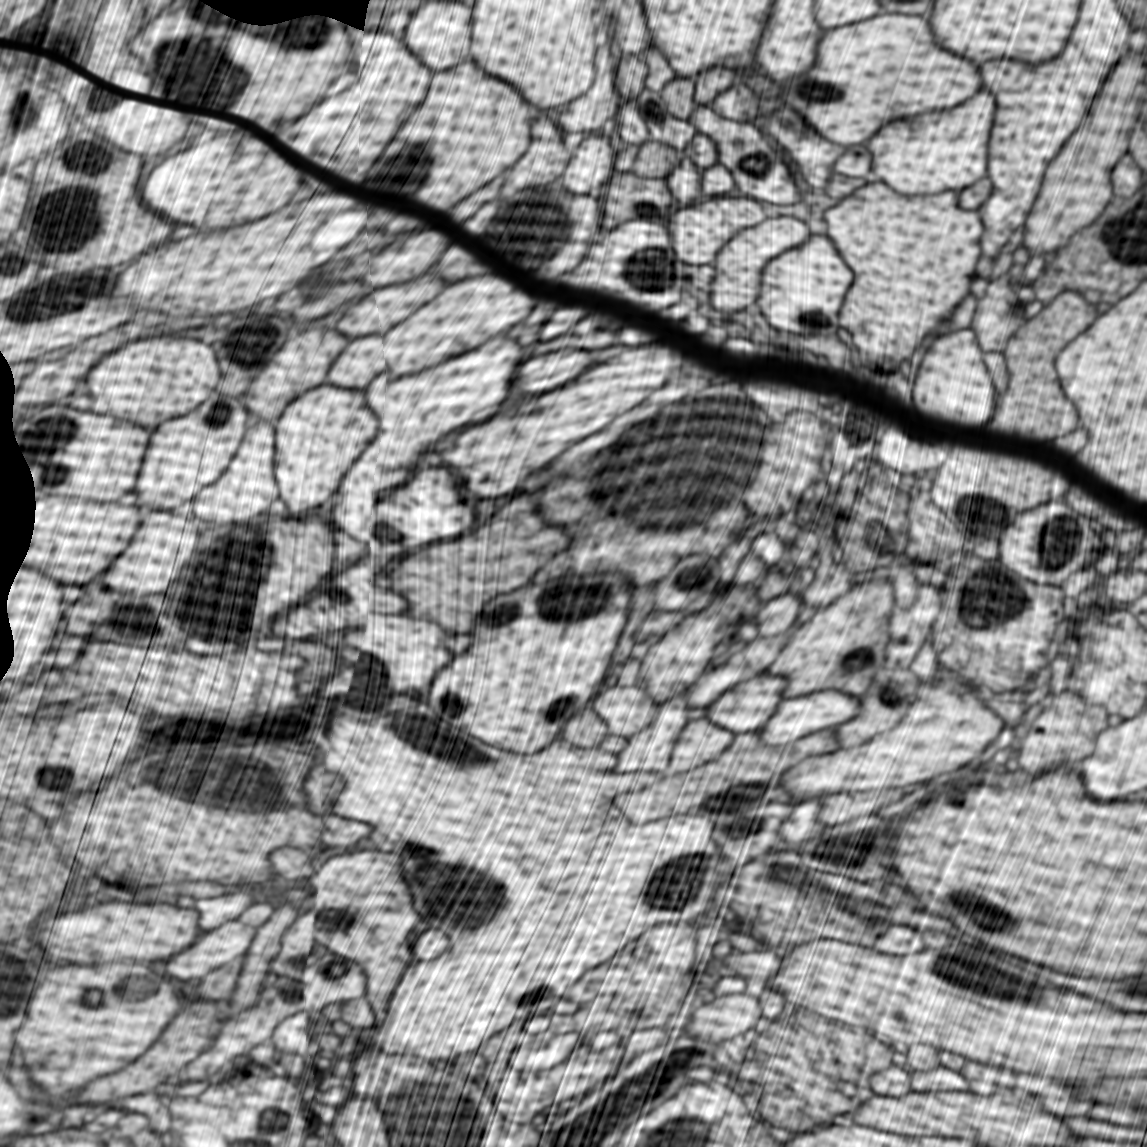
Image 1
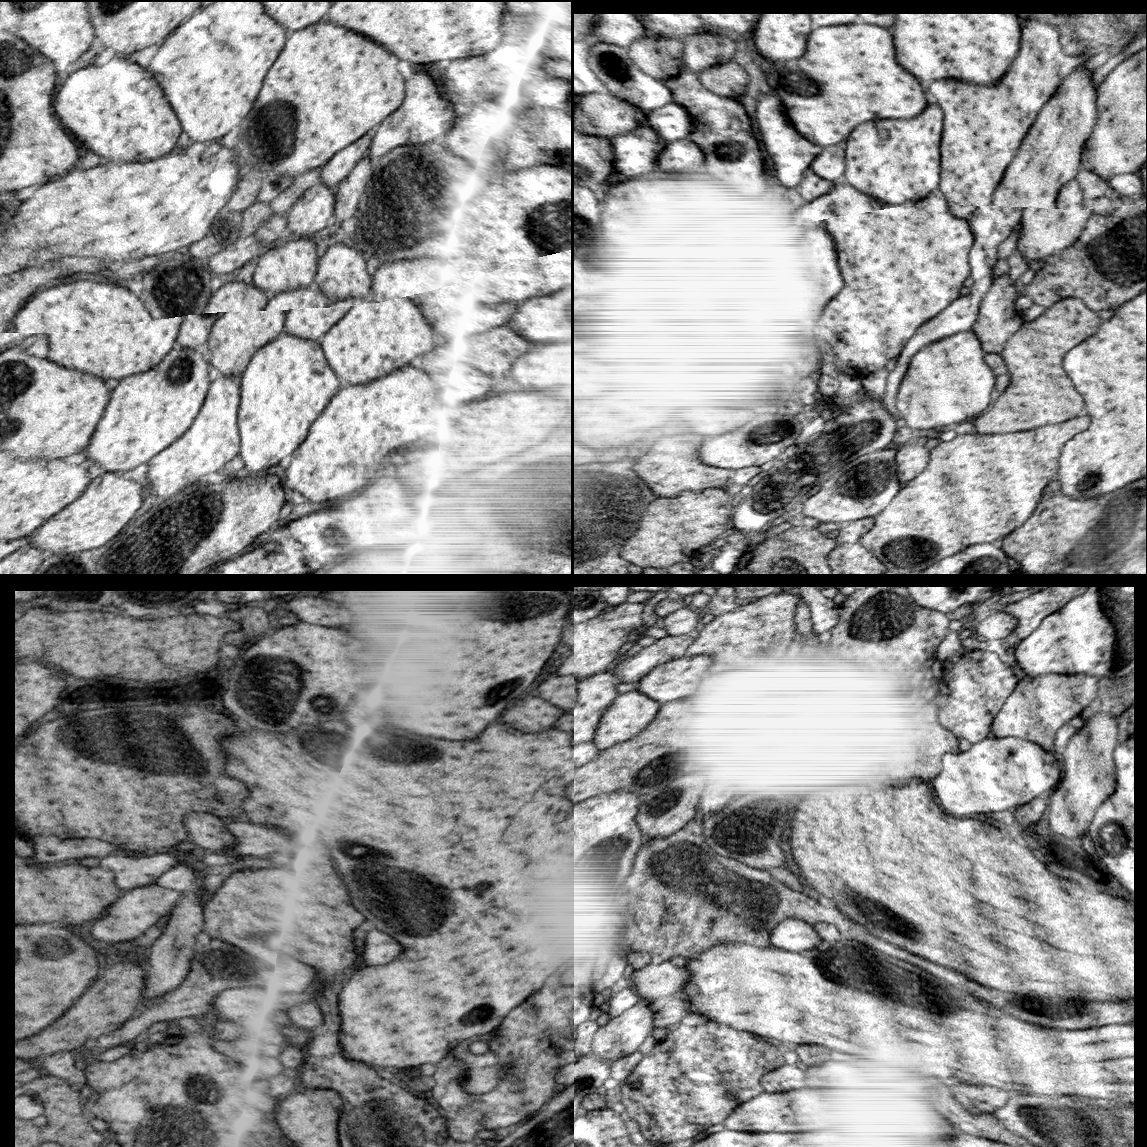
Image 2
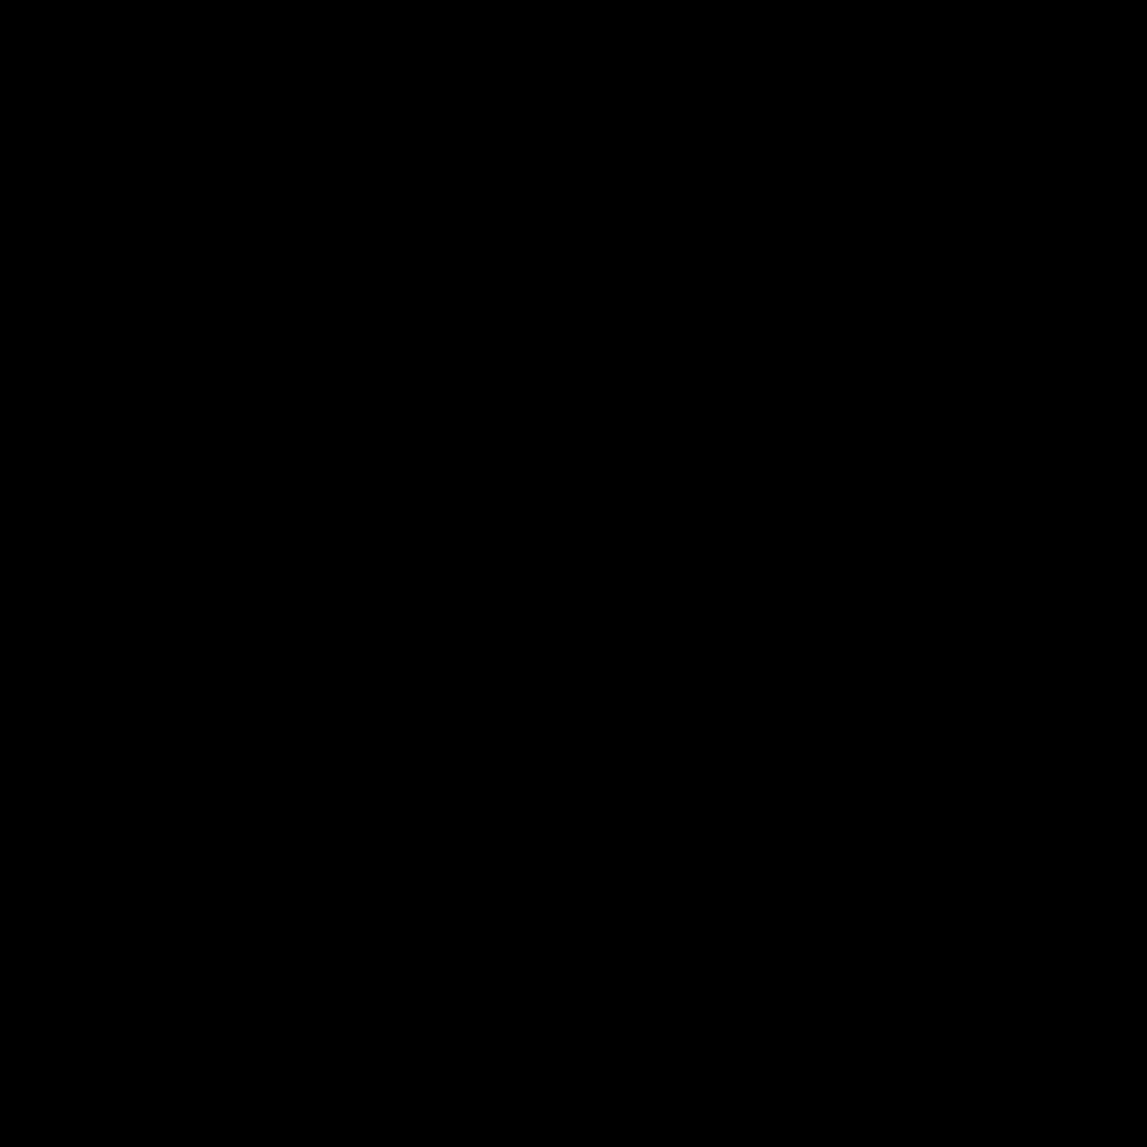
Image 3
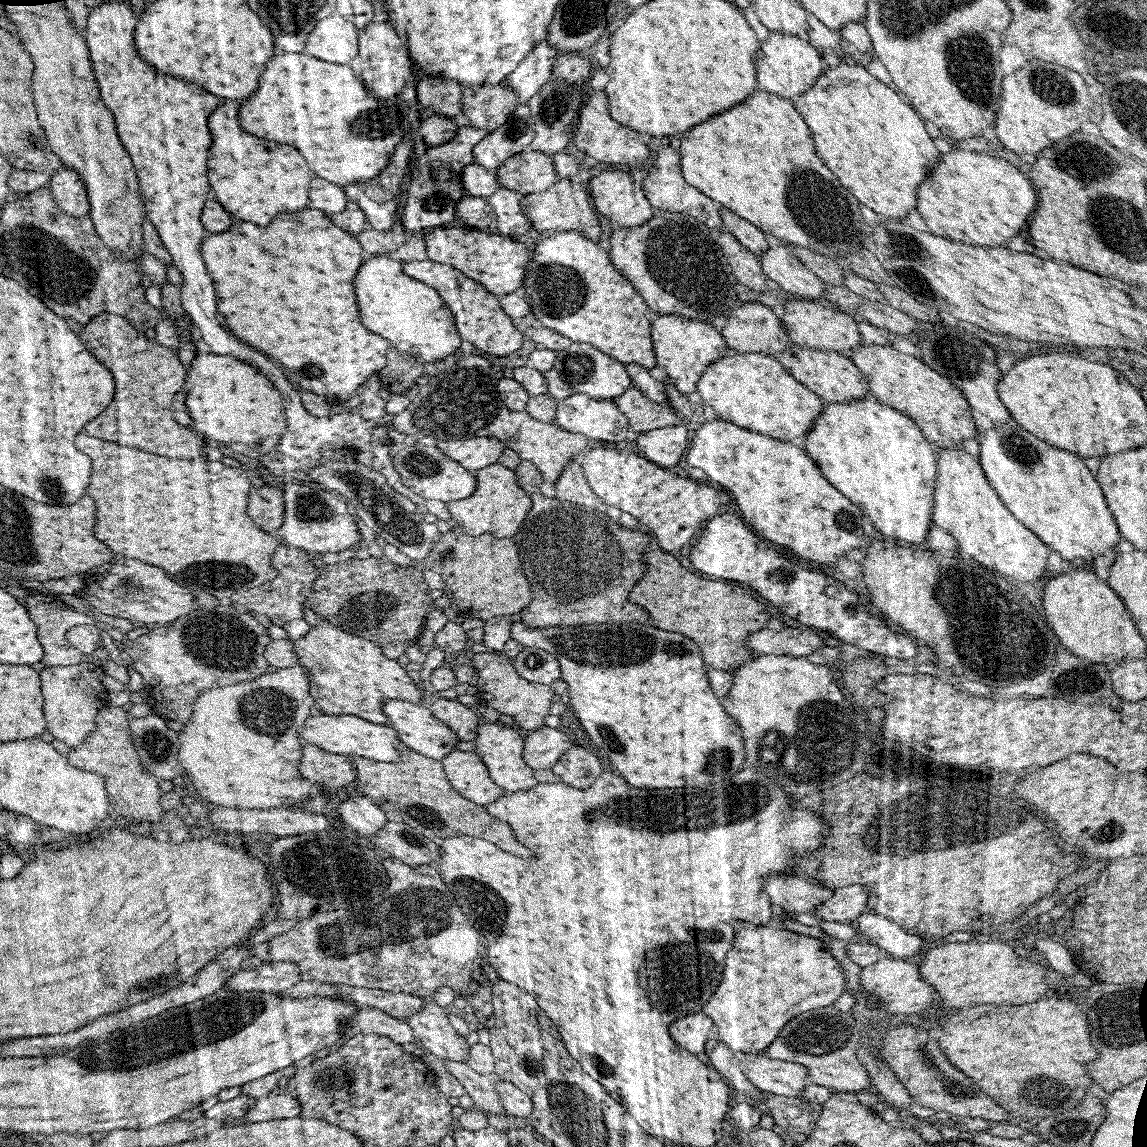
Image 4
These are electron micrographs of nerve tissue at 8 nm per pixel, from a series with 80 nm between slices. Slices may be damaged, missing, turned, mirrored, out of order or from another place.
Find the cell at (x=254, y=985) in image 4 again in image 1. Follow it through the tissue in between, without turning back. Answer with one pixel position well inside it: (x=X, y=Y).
(x=897, y=940)

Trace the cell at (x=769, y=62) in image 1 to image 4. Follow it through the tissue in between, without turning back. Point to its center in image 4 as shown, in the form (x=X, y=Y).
(x=383, y=66)

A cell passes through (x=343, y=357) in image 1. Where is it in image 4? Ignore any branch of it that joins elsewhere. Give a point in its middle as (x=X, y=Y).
(x=832, y=376)

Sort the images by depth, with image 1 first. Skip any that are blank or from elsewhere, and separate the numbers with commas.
1, 2, 4

